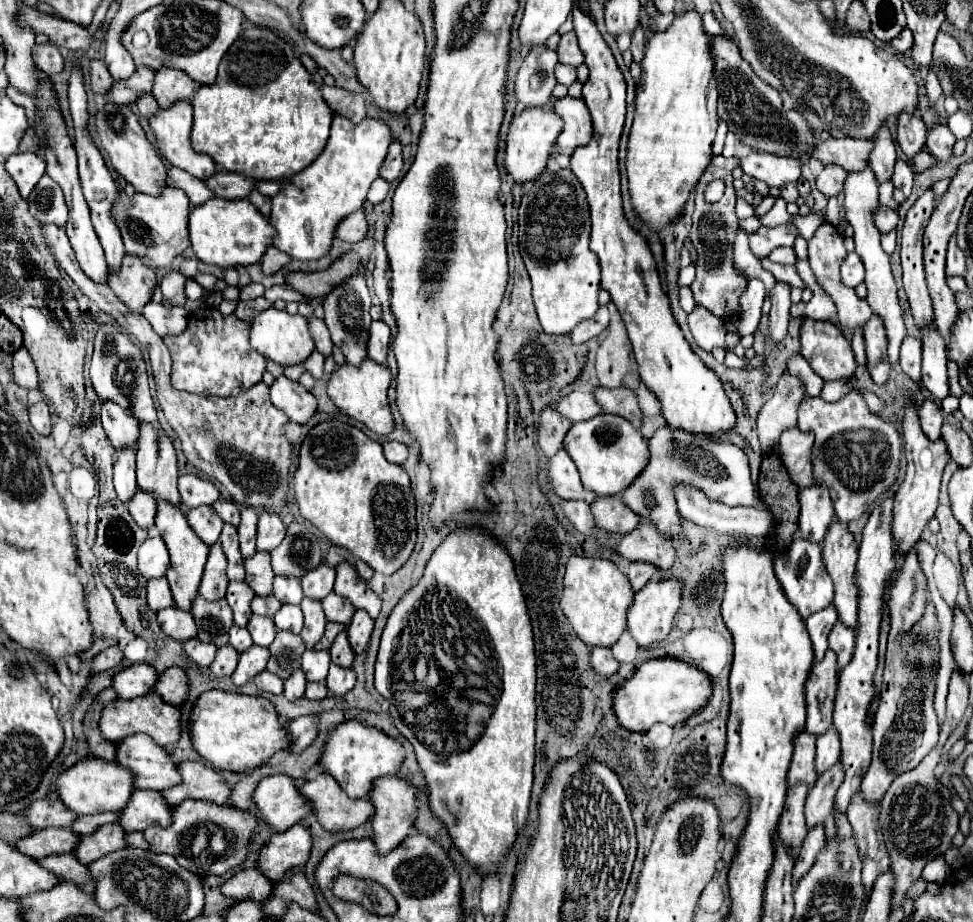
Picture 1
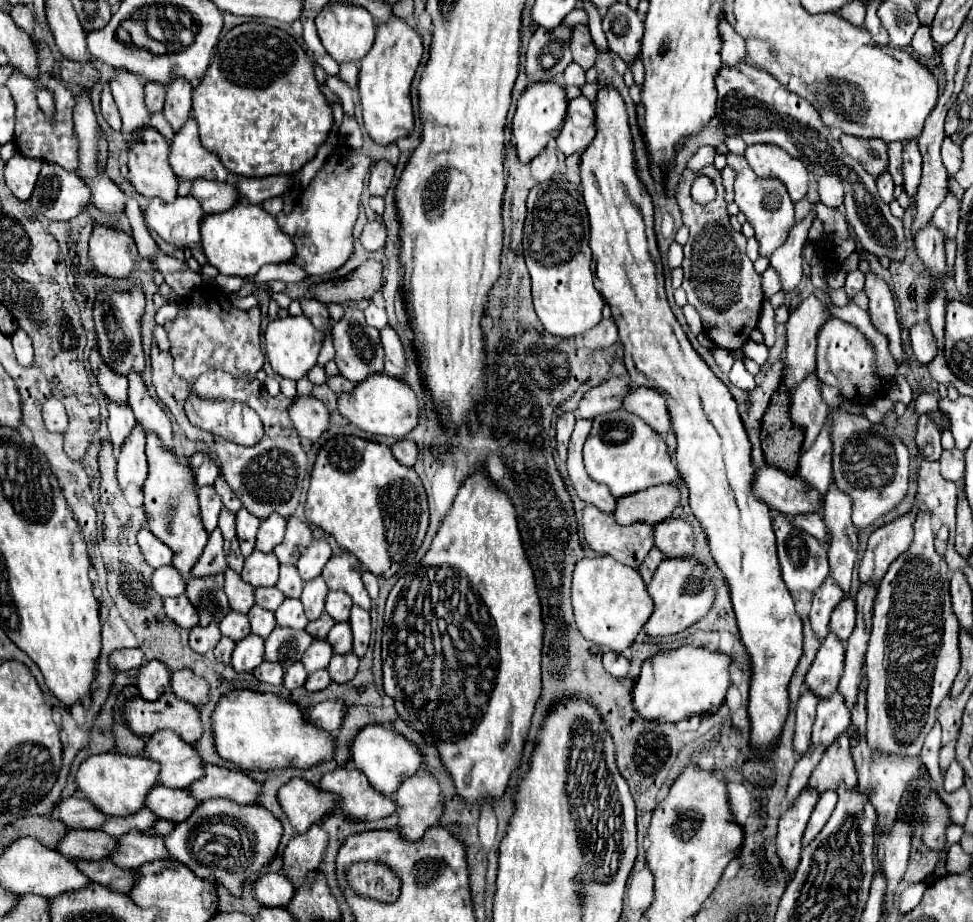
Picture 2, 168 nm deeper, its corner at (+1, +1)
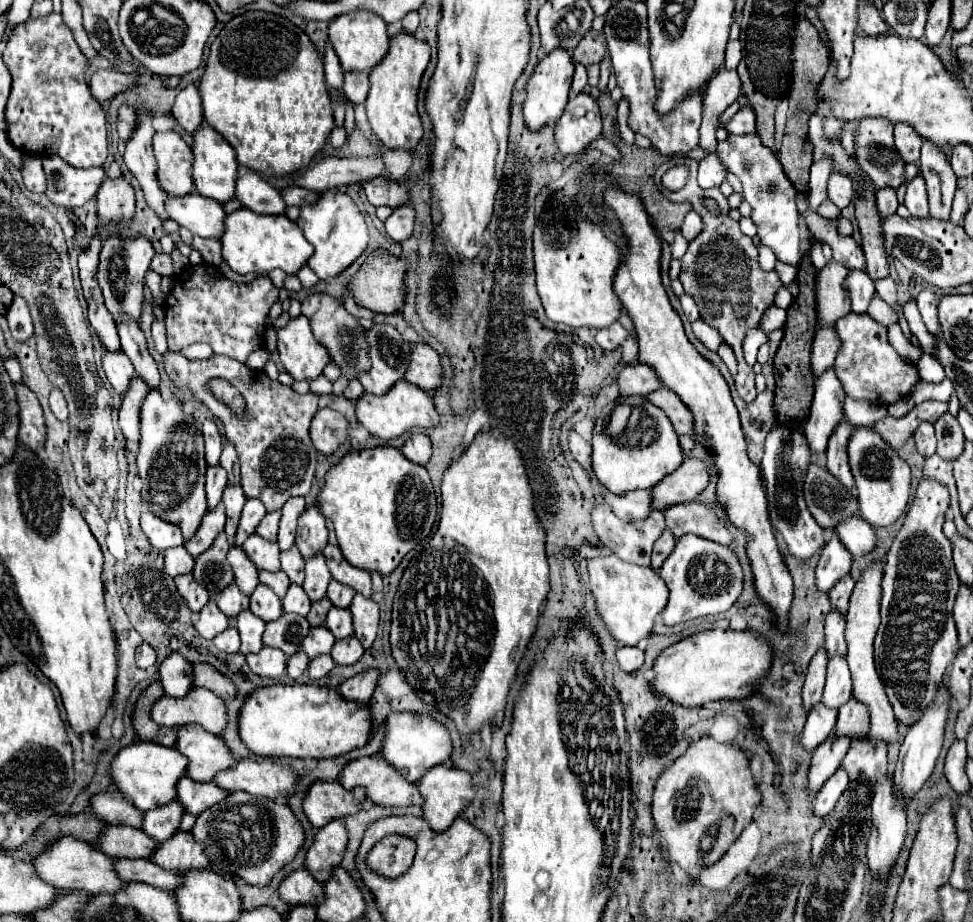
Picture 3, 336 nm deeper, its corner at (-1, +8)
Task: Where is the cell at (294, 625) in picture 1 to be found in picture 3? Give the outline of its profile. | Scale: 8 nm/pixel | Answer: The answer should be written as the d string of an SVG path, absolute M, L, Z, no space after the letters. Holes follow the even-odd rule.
M291 584L285 598L283 598L283 610L295 612L299 616L307 616L309 608L311 608L311 600L307 598L305 590L299 584Z

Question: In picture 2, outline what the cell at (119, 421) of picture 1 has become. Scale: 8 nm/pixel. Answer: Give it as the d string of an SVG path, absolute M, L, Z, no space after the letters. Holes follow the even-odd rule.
M93 349L89 361L91 361L91 369L93 369L93 375L95 375L101 395L107 401L127 401L127 379L123 375L117 375L115 371L111 371L101 361L97 349Z

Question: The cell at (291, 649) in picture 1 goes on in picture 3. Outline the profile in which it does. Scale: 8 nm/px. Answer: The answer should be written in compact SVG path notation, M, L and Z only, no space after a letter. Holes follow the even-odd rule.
M283 614L281 618L267 622L263 632L263 644L283 650L287 656L293 656L301 648L301 642L307 636L307 632L307 618L299 614Z

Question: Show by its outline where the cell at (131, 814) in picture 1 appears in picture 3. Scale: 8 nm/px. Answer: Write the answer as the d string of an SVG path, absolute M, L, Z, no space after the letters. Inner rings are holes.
M181 778L177 784L177 798L187 808L189 814L201 814L213 804L227 798L227 790L215 786L215 782L195 782L191 778Z

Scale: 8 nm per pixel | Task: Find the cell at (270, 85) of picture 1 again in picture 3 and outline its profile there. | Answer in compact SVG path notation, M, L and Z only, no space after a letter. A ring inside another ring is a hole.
M245 12L223 26L209 50L211 52L199 88L205 122L227 138L237 152L237 162L261 172L267 178L279 178L307 168L335 128L331 98L323 78L323 58L315 50L309 36L285 16Z

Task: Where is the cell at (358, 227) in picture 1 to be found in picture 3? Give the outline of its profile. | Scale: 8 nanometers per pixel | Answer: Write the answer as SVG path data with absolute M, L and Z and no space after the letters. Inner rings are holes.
M409 204L393 210L389 220L385 222L387 234L397 242L407 240L413 234L413 226L415 226L415 208Z

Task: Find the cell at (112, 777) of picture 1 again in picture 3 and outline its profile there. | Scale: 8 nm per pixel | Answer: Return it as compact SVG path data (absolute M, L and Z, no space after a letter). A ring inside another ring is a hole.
M137 740L131 746L123 748L111 766L113 782L119 786L123 796L129 798L143 812L173 802L177 798L175 786L179 778L185 776L185 770L187 770L187 758L183 754L179 754L175 748L165 748L145 740Z

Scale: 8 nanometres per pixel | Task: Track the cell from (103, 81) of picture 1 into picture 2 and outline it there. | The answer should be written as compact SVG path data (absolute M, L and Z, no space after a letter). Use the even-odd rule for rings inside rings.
M103 85L103 93L101 93L101 113L105 117L105 121L109 123L109 127L113 129L121 129L121 115L117 113L117 105L113 101L113 95L109 93L109 87Z

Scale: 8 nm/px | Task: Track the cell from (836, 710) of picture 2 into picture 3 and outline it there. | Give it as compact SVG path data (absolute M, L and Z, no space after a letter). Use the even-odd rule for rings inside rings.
M831 658L827 668L827 684L823 690L823 702L829 708L841 708L851 698L851 674L845 658Z

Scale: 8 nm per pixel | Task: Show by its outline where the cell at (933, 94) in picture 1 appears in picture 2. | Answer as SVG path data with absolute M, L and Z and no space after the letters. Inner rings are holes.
M919 27L917 29L917 33L915 33L913 41L911 41L911 47L913 47L913 51L915 51L915 55L919 59L933 59L937 55L929 27Z

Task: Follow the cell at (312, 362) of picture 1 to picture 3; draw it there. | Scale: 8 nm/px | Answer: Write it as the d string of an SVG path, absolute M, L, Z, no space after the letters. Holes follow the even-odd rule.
M321 374L319 378L315 378L315 380L311 380L309 382L309 390L313 392L313 394L331 394L331 390L333 390L333 384Z

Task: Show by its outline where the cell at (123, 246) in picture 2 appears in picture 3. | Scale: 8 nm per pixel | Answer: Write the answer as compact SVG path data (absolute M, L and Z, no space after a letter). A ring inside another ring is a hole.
M105 178L97 192L97 208L101 222L131 220L135 214L133 186L121 178Z

